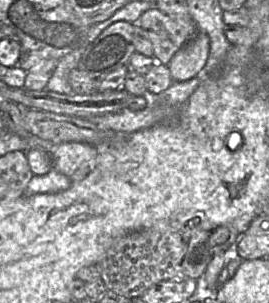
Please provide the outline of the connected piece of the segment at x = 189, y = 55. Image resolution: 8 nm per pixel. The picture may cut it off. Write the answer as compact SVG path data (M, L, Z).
M201 31L181 49L167 64L174 82L184 82L200 77L206 65L210 49L209 36Z

